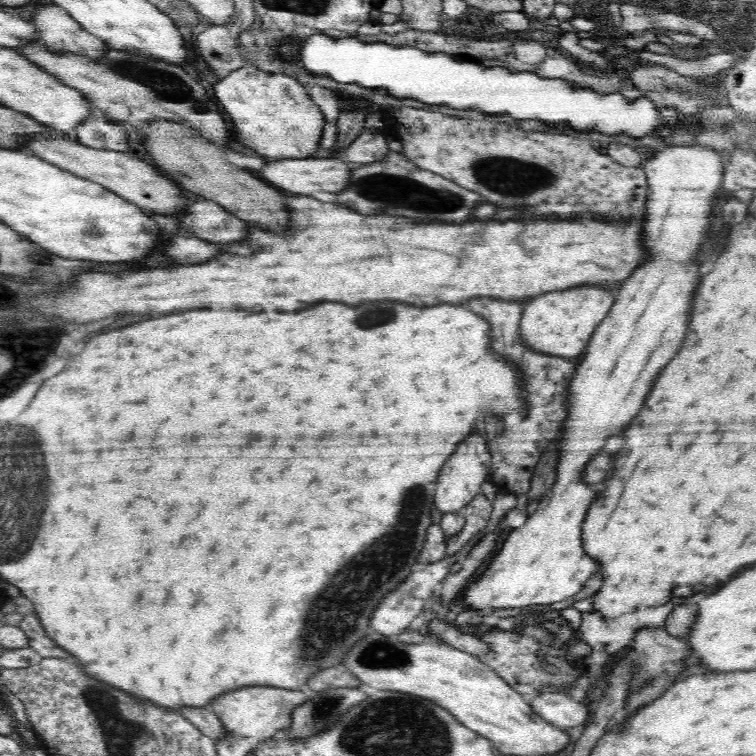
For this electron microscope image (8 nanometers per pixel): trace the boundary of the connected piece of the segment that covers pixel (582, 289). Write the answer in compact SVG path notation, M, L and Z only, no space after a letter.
M578 286L572 290L550 292L530 299L526 304L520 322L520 336L523 344L542 354L562 358L576 358L589 346L590 336L600 322L608 316L615 301L615 292L596 286Z

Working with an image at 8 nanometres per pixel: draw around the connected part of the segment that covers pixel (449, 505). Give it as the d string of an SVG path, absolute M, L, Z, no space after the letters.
M478 432L470 434L460 446L456 446L452 458L442 466L438 482L436 482L435 503L436 516L459 512L468 506L478 494L481 493L481 486L489 479L492 466L492 457L488 451L487 442L483 437L478 436Z

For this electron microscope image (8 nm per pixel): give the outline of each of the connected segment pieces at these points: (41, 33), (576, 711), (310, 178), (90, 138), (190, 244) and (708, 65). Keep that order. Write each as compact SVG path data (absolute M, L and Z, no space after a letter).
M56 4L36 10L34 24L38 28L38 40L54 54L74 54L90 59L102 59L109 46L100 38L84 30L64 8Z
M545 692L534 697L532 711L561 729L583 725L590 718L586 701L573 699L562 692Z
M306 158L306 160L280 160L266 164L258 176L268 180L267 184L280 188L282 191L297 195L312 195L314 192L346 191L350 186L350 164L343 158Z
M91 117L74 130L73 137L84 146L96 150L130 151L127 133L122 125L106 118Z
M176 236L172 244L166 248L166 256L176 260L178 264L204 264L220 254L216 244L204 242L200 238L182 238Z
M641 50L633 53L633 56L638 59L641 65L648 63L661 64L669 69L678 72L680 75L691 78L705 77L714 75L722 69L729 69L736 61L736 57L730 52L711 51L698 59L680 59L674 58L671 55L660 55L651 53L646 50Z

